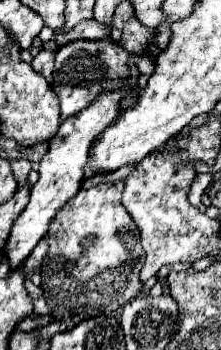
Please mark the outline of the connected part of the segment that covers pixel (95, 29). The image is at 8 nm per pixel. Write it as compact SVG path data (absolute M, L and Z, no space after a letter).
M85 19L77 27L73 27L69 33L65 33L61 37L55 35L55 41L57 41L57 45L65 45L75 39L105 39L105 37L109 37L109 27L99 25L95 19Z

